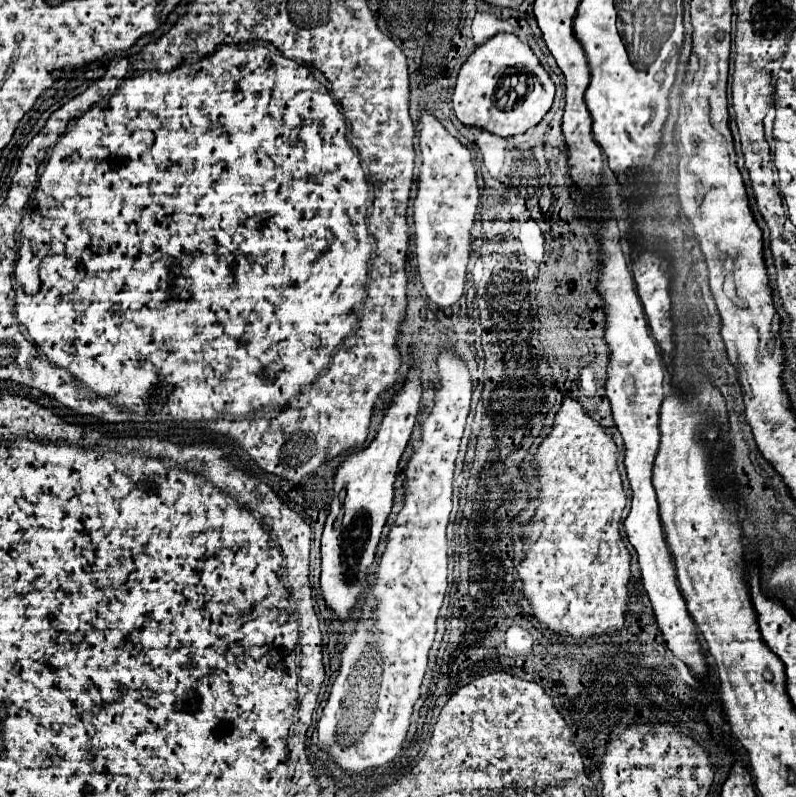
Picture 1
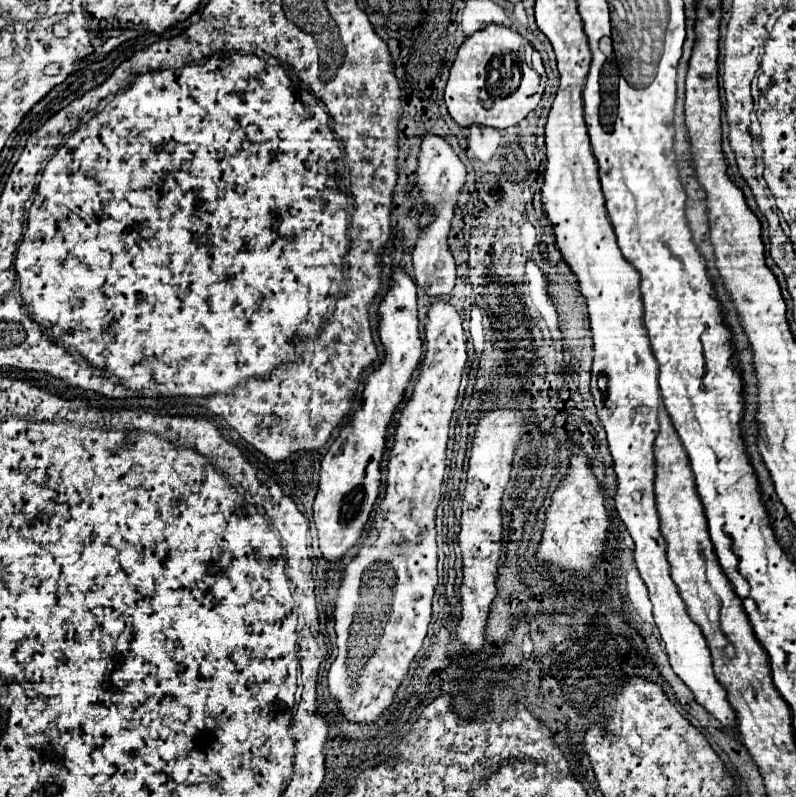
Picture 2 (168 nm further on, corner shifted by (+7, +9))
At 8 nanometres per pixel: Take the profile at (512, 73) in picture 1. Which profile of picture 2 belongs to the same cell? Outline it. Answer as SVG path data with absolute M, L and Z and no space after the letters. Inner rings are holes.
M490 24L484 30L468 36L460 46L458 56L450 68L450 78L444 90L444 100L450 116L460 126L492 126L498 130L516 126L524 120L540 102L546 86L546 70L540 54L518 32ZM492 100L492 108L484 108L484 102Z

